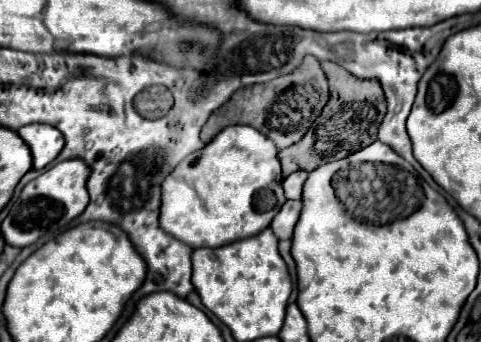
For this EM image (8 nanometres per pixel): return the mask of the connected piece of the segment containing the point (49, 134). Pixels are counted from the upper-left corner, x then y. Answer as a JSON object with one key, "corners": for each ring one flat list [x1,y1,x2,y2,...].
{"corners":[[27,124,17,132,31,150,35,170,43,170,47,164,51,164,65,144,63,134,49,124]]}

